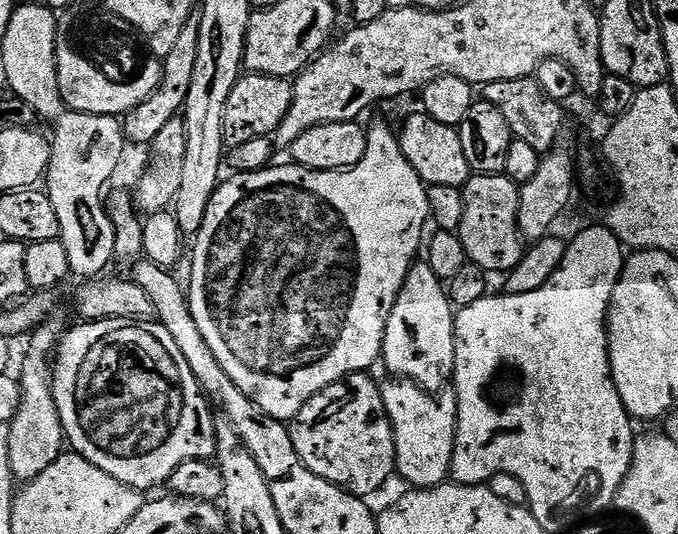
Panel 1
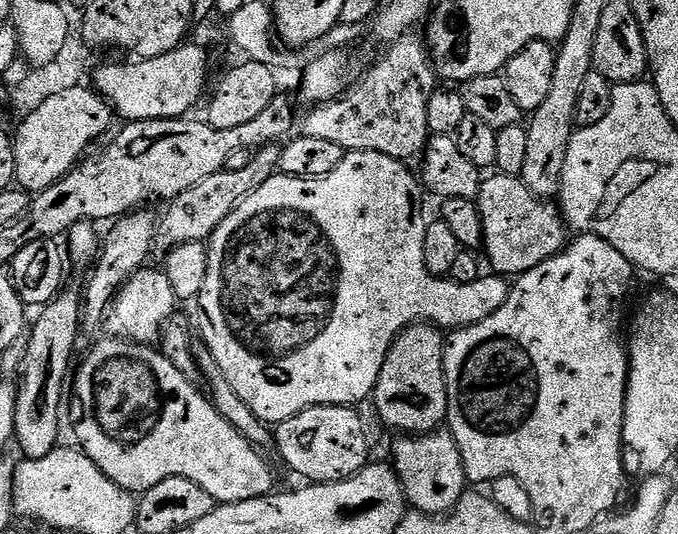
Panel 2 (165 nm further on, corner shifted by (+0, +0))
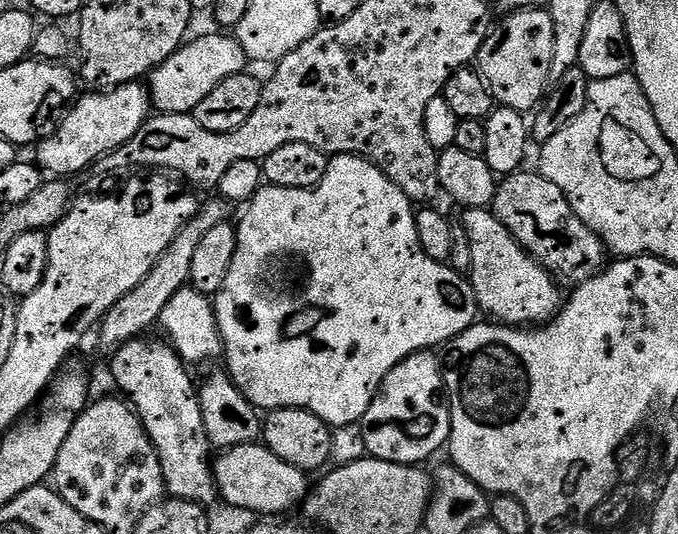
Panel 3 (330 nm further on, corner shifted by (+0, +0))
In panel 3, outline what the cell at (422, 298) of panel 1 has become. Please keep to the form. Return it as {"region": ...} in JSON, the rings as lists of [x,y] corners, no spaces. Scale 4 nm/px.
{"region":[[[435,351],[415,352],[398,362],[398,366],[394,366],[394,370],[386,374],[382,386],[359,422],[358,431],[364,439],[364,448],[368,451],[365,453],[374,460],[423,465],[423,460],[430,459],[439,448],[441,451],[448,443],[448,435],[452,429],[452,409],[445,396],[442,360]]]}

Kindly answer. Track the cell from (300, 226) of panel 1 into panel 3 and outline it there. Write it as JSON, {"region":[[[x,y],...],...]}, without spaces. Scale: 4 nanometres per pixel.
{"region":[[[360,156],[331,157],[326,174],[316,188],[294,190],[261,186],[243,212],[244,217],[236,224],[234,262],[230,262],[230,274],[226,274],[226,282],[222,282],[222,290],[216,293],[214,303],[218,330],[224,343],[222,356],[228,359],[227,371],[240,393],[257,410],[305,408],[336,430],[347,424],[359,425],[386,374],[390,374],[398,362],[415,352],[439,349],[477,323],[478,309],[471,279],[459,276],[447,263],[430,258],[426,250],[422,250],[422,242],[418,242],[417,209],[412,200],[406,198],[406,194],[402,194],[402,190],[369,160]]]}

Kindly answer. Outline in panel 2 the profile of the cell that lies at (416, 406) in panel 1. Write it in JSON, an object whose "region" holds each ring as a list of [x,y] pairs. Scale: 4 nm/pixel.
{"region":[[[437,430],[423,434],[404,434],[397,440],[400,441],[392,448],[390,463],[404,488],[405,501],[425,516],[440,518],[451,512],[452,507],[464,497],[470,484],[468,475],[464,472],[458,442],[452,433]]]}

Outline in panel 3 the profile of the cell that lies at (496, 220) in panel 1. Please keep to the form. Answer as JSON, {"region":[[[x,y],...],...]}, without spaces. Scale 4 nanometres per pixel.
{"region":[[[528,171],[513,172],[497,183],[496,196],[490,205],[492,211],[502,226],[506,226],[518,243],[557,281],[568,283],[568,286],[586,283],[606,267],[604,244],[598,234],[574,214],[570,202],[566,202],[566,194],[562,194],[554,182],[540,175],[539,171]]]}

